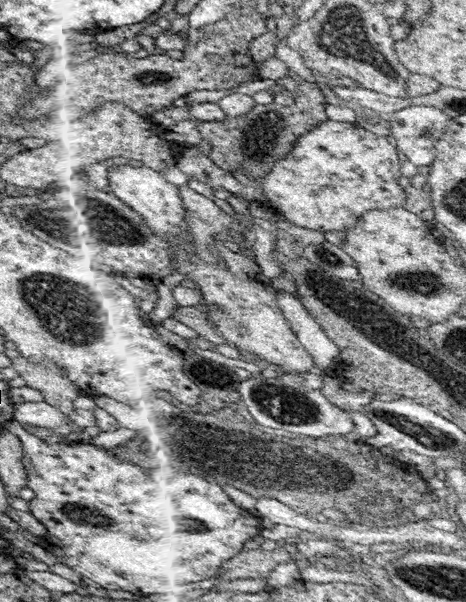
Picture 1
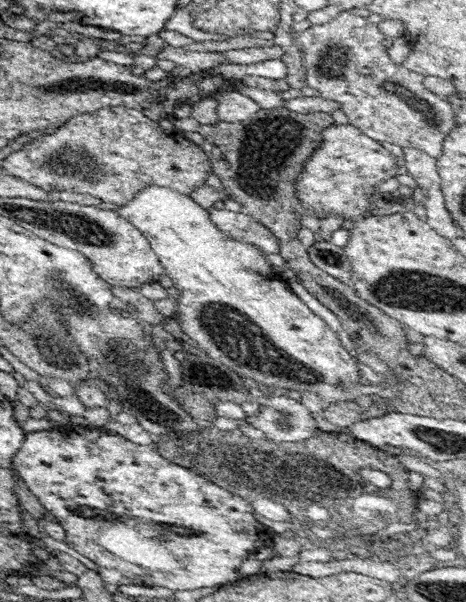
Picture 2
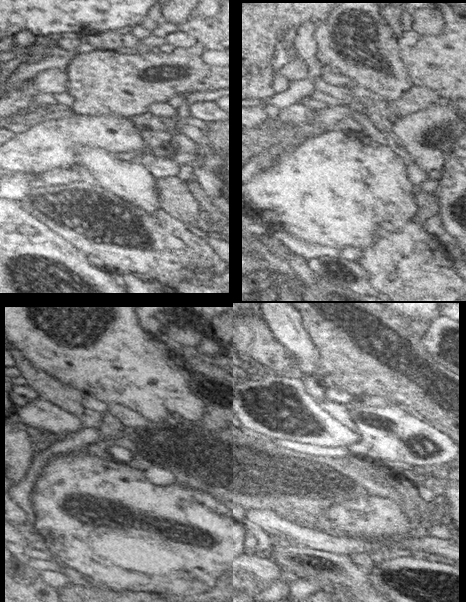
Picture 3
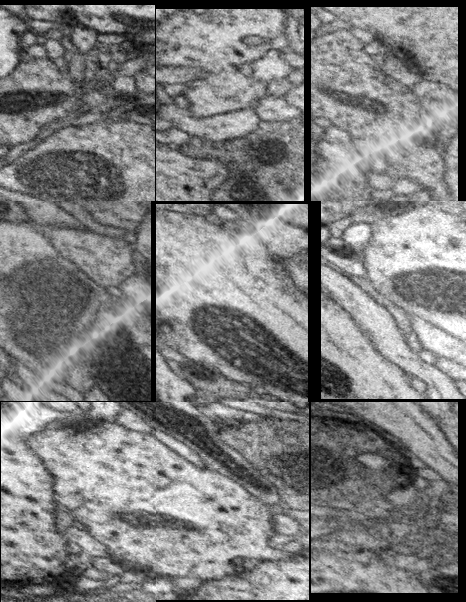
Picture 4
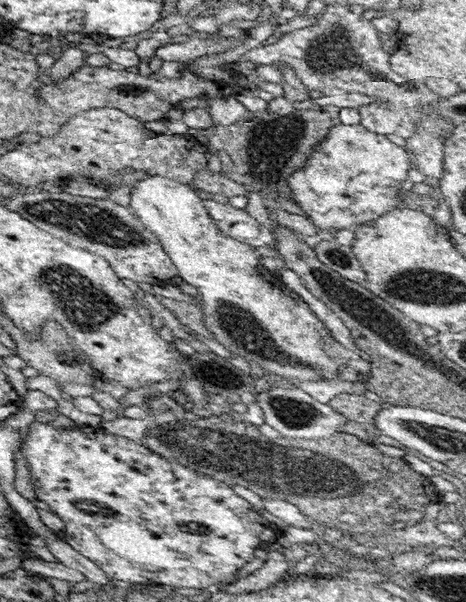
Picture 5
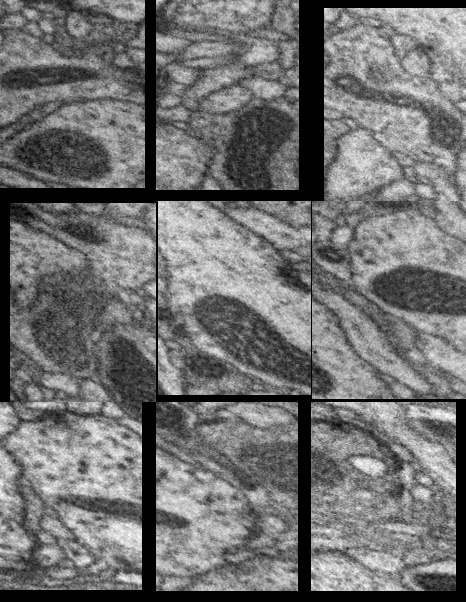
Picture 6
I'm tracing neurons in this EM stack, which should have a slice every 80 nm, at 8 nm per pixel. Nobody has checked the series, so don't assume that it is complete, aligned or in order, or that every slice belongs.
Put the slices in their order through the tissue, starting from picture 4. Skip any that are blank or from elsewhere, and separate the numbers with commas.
4, 6, 2, 5, 1, 3

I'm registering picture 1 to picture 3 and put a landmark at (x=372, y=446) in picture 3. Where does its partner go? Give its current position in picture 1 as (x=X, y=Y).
(x=378, y=438)

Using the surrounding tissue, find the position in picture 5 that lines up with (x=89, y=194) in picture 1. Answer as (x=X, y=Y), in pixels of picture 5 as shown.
(x=101, y=198)

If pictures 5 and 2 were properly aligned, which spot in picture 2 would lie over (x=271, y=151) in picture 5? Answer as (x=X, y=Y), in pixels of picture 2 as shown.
(x=262, y=154)

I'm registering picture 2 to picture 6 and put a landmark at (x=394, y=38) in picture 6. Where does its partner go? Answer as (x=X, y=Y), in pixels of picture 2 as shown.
(x=381, y=30)

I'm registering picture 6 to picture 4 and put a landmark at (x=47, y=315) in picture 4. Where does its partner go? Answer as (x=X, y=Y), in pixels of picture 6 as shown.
(x=65, y=315)

